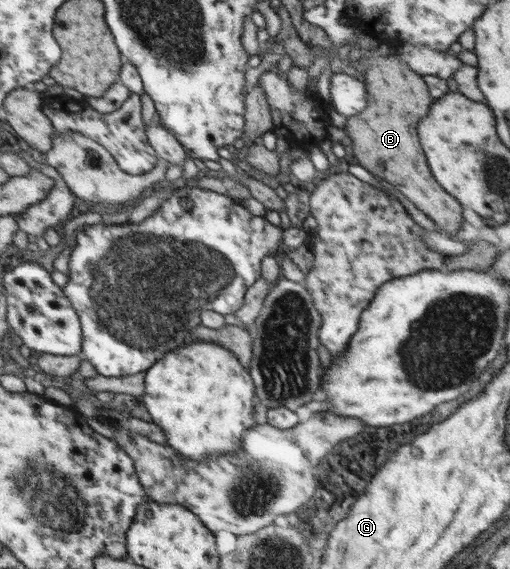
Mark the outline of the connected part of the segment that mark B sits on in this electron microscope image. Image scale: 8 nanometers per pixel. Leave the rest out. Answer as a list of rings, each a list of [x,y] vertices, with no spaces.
[[[374,52],[364,60],[364,74],[359,76],[367,86],[367,106],[358,115],[348,117],[344,131],[351,140],[354,161],[378,179],[390,182],[400,194],[423,212],[444,233],[456,233],[462,223],[460,204],[446,194],[430,176],[424,154],[416,136],[416,120],[428,110],[430,96],[424,76],[414,74],[396,55],[378,56]]]

